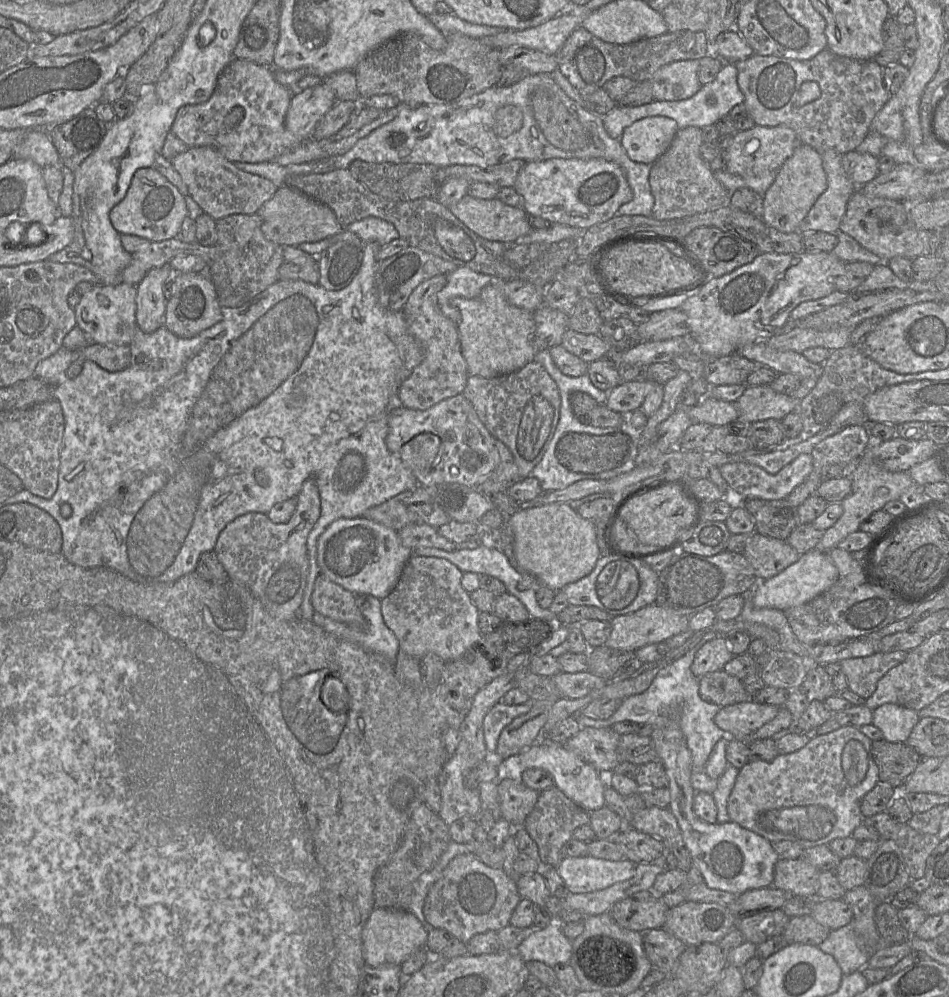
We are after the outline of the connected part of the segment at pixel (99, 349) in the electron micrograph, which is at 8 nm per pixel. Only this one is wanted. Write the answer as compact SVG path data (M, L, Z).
M90 343L79 349L80 357L74 363L82 365L84 360L92 360L109 372L117 372L131 365L131 350L129 346L115 346Z

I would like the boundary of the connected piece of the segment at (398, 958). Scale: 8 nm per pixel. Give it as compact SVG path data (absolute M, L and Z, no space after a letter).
M374 908L362 930L363 956L368 966L400 966L414 952L426 948L428 933L408 910Z

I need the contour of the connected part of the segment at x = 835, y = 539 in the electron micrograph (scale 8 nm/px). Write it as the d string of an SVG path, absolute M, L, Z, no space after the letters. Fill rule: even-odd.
M858 463L855 467L848 466L852 490L842 501L843 513L836 523L823 532L816 549L829 552L836 548L838 544L850 533L859 530L860 524L872 513L882 510L885 504L891 500L899 500L900 495L913 485L913 479L908 472L889 472L874 464Z

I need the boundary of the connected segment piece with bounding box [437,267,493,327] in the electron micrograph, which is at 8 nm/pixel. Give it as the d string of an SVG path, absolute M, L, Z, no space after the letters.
M457 267L447 275L447 283L437 293L437 301L442 313L457 327L461 315L459 310L451 305L451 300L455 297L474 298L492 280L493 277L488 274L473 271L468 267Z

